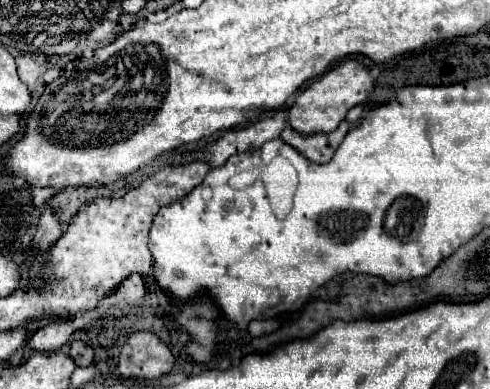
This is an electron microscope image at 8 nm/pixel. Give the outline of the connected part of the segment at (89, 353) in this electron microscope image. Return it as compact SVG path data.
M74 341L70 345L70 357L76 361L78 367L88 367L92 363L92 359L94 359L94 351L84 341Z

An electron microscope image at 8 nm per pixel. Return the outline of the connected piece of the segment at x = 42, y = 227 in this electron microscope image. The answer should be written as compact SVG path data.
M46 209L38 221L38 229L34 235L34 247L46 251L60 235L62 235L62 227L60 227L58 217L50 209Z

